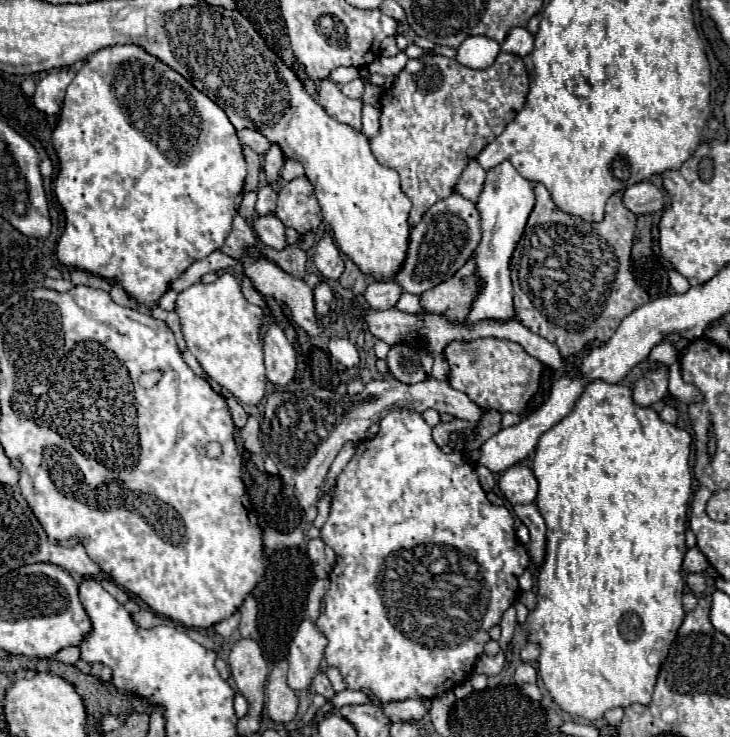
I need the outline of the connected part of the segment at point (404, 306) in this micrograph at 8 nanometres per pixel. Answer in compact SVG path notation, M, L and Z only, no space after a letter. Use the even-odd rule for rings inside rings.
M404 292L404 294L400 296L400 300L398 300L396 308L398 308L400 312L418 312L418 310L420 310L420 302L418 302L418 296Z

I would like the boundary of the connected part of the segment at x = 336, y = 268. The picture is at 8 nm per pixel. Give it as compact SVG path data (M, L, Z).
M323 233L316 245L313 260L321 275L327 279L338 280L344 272L345 265L340 258L340 252L333 239L326 233Z

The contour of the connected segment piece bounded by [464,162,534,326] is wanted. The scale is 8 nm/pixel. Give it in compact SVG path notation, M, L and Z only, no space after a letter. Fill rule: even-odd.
M502 162L486 172L484 188L476 200L476 208L480 214L482 240L478 248L472 252L472 256L476 258L480 290L472 302L470 314L464 320L466 326L474 326L480 320L512 320L516 316L512 304L514 288L510 280L510 258L518 240L522 238L526 220L534 208L532 182L522 178L510 162Z

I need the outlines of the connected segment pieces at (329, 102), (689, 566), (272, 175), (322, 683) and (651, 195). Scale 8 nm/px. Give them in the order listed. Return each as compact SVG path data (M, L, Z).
M324 78L318 86L318 104L326 110L328 116L332 116L334 120L352 126L354 130L362 128L362 100L354 100L354 98L346 98L338 84L334 84L332 80Z
M694 546L686 552L684 556L684 572L706 572L706 568L710 566L710 562L706 560L706 556L702 556L702 552Z
M272 144L270 150L264 154L264 172L268 178L268 184L274 184L274 180L278 180L278 172L284 164L284 154L278 148L278 144Z
M318 674L314 680L312 680L312 688L316 690L316 694L320 694L320 696L324 696L326 700L330 700L336 692L332 690L332 684L330 684L330 680L328 680L328 676L326 674Z
M638 182L624 190L622 204L634 214L652 214L664 208L664 192L650 182Z

